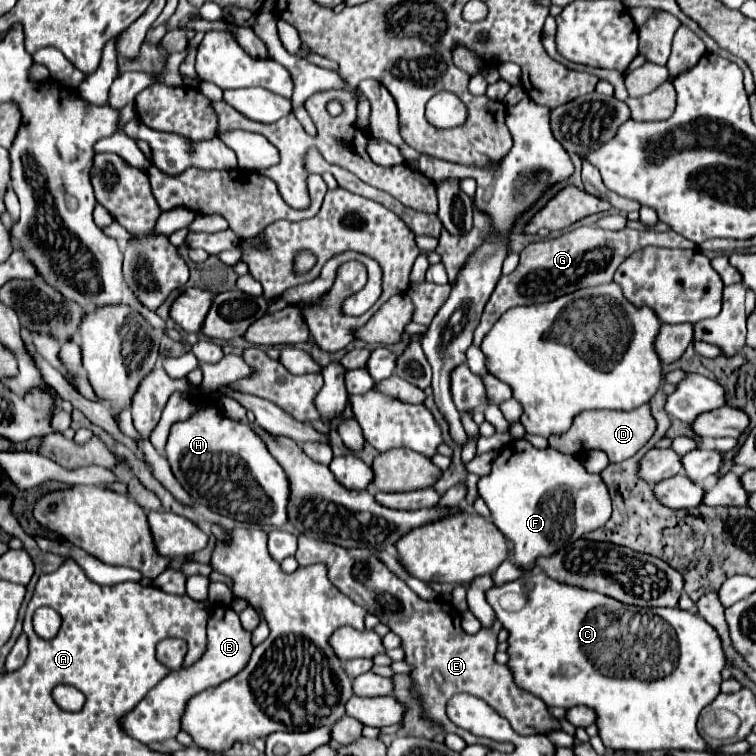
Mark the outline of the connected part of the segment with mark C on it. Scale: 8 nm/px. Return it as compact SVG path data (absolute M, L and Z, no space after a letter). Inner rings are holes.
M540 570L500 588L494 586L486 598L502 626L510 632L508 668L518 688L538 696L546 706L592 708L596 712L598 736L604 746L614 752L706 750L706 742L696 732L696 720L700 710L720 694L724 650L718 632L700 616L682 608L646 608L644 628L644 608L624 604L594 590L562 584ZM506 592L520 594L524 606L516 612L504 610L498 600Z

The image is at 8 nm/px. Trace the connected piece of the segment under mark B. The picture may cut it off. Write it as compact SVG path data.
M215 606L213 610L213 615L208 621L208 646L196 664L184 668L183 661L188 650L184 640L167 638L158 643L156 658L168 668L168 674L142 698L142 702L134 710L120 718L120 726L128 736L136 738L142 744L176 738L176 734L180 732L180 716L188 698L236 676L250 660L250 634L244 632L239 615L227 606Z

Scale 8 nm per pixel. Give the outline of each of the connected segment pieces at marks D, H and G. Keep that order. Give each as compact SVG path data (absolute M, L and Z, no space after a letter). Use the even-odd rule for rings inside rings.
M644 404L632 412L618 412L618 410L580 412L580 416L574 418L570 430L564 432L564 436L550 436L548 444L564 454L582 454L586 450L600 448L608 454L610 462L620 462L620 460L634 456L646 444L646 440L654 434L654 430L656 430L656 424L654 424L648 404Z
M216 406L204 408L190 420L176 422L170 428L166 458L180 486L198 504L208 506L212 512L260 526L280 528L288 522L288 474L280 468L276 458L272 458L262 436L248 424L218 414Z
M572 228L558 238L544 238L538 242L528 244L520 252L520 264L518 268L508 274L500 276L486 308L480 320L480 326L476 328L474 334L474 346L482 344L482 338L486 332L496 324L496 320L510 308L514 306L528 306L528 304L540 304L540 302L550 302L556 300L558 296L564 296L568 292L574 292L576 288L584 286L596 286L596 284L606 284L612 282L614 272L618 266L636 250L642 250L646 246L664 246L664 248L696 248L690 240L684 236L668 230L668 232L640 232L640 230L618 230L618 232L608 232L602 228ZM608 260L608 262L606 262Z

